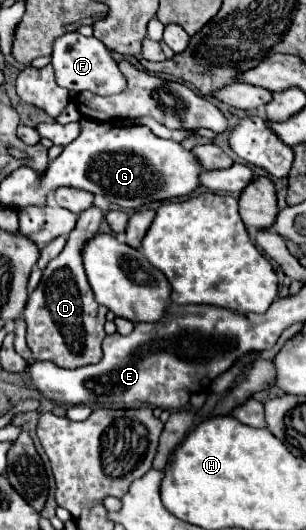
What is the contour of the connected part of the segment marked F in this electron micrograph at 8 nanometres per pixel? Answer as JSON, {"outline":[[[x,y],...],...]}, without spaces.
{"outline":[[[66,32],[54,42],[52,52],[52,66],[56,70],[58,86],[70,92],[84,92],[90,90],[100,96],[114,96],[126,88],[126,78],[120,72],[116,60],[112,58],[110,50],[94,36],[82,36],[80,32]]]}

